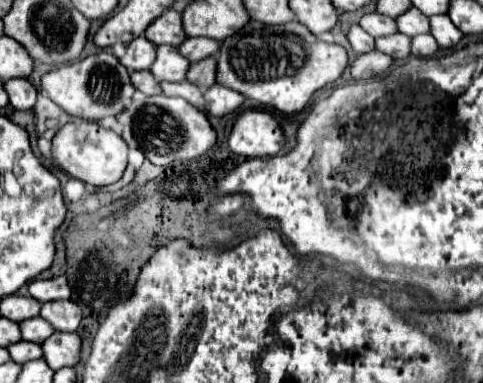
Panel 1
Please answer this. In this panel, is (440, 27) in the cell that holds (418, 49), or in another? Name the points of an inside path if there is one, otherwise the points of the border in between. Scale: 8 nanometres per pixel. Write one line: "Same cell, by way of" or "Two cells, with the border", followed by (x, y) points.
Two cells, with the border (430, 34), (437, 40), (437, 43), (439, 44), (441, 51)

